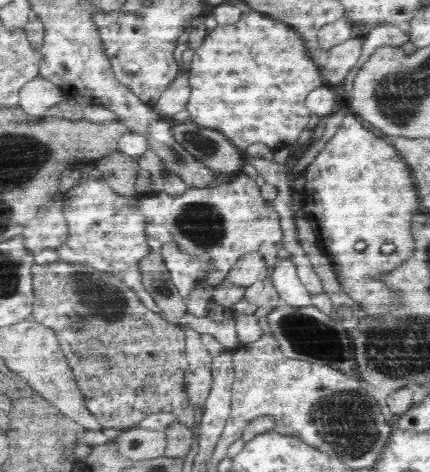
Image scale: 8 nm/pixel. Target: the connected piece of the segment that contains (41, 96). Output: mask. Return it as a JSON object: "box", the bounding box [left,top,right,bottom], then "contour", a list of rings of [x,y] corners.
{"box":[20,77,67,115],"contour":[[[36,77],[20,91],[20,107],[30,115],[44,115],[52,105],[58,106],[63,102],[64,97],[67,98],[56,85]]]}

